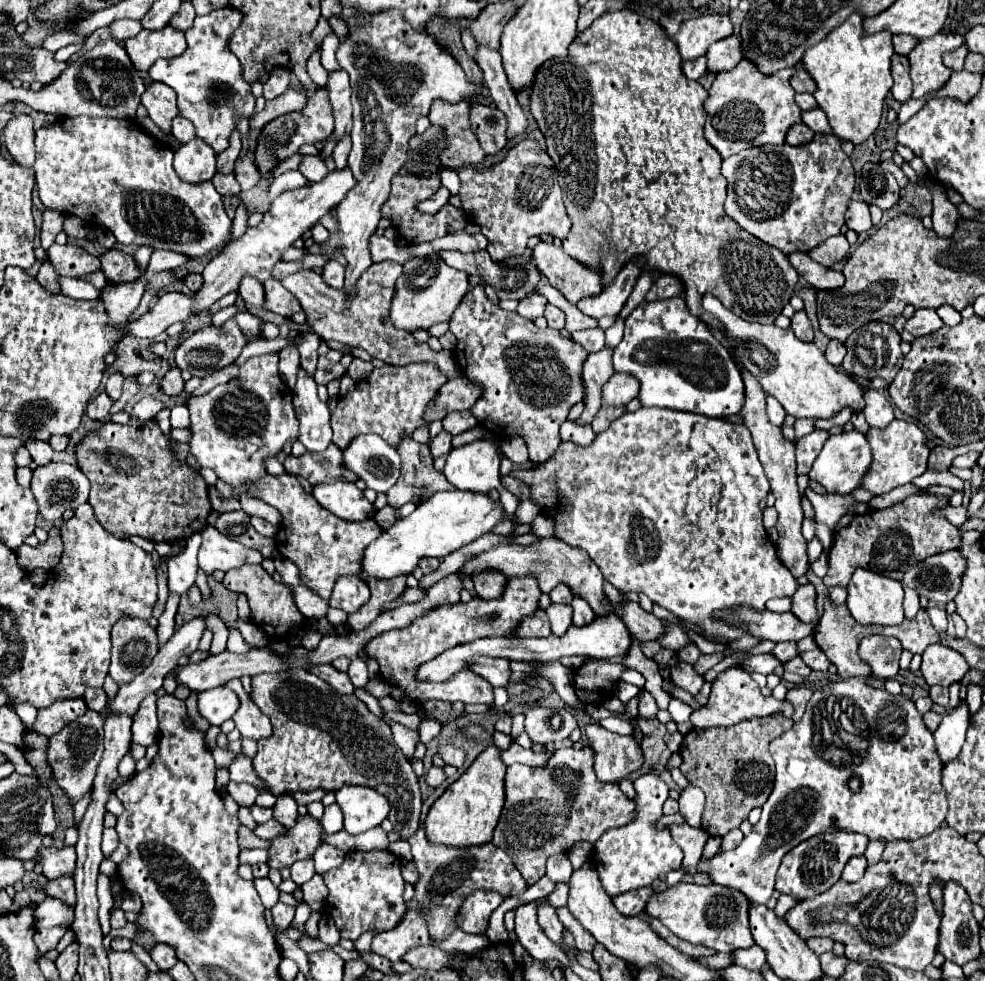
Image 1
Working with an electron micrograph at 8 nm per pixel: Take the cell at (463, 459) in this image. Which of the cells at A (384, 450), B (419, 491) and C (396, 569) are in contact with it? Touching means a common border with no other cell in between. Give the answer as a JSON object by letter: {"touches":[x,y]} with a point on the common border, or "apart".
{"A":"apart","B":{"touches":[447,480]},"C":{"touches":[471,491]}}

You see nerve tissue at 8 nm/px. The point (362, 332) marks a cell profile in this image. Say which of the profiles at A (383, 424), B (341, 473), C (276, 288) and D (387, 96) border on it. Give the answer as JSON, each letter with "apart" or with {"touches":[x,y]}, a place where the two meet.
{"A":{"touches":[422,361]},"B":"apart","C":{"touches":[291,293]},"D":{"touches":[359,277]}}

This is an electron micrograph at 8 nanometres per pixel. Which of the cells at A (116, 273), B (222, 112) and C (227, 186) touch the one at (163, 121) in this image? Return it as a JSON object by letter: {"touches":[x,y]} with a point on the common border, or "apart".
{"A":"apart","B":{"touches":[173,91]},"C":"apart"}

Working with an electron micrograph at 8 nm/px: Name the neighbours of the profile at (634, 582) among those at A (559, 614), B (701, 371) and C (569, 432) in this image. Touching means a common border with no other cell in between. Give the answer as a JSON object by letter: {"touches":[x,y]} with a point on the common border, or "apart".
{"A":"apart","B":{"touches":[683,411]},"C":{"touches":[579,444]}}

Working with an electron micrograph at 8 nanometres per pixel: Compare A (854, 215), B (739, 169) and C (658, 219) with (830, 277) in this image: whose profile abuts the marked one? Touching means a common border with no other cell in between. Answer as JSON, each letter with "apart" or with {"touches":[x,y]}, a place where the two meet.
{"A":"apart","B":{"touches":[798,251]},"C":{"touches":[792,266]}}

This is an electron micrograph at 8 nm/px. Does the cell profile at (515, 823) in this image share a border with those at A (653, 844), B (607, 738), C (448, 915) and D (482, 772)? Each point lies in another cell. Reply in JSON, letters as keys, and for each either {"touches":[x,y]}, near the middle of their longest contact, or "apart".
{"A":{"touches":[619,826]},"B":{"touches":[594,769]},"C":{"touches":[513,862]},"D":{"touches":[503,804]}}

